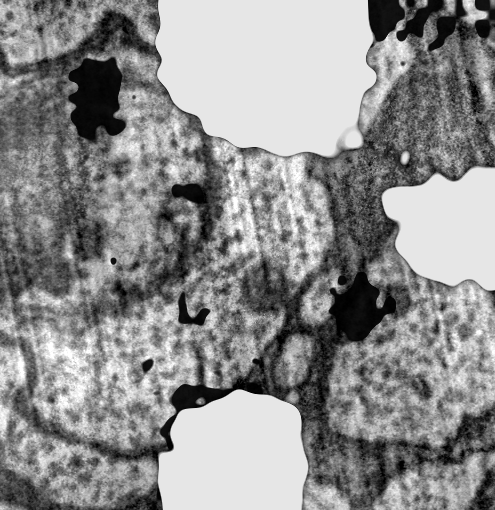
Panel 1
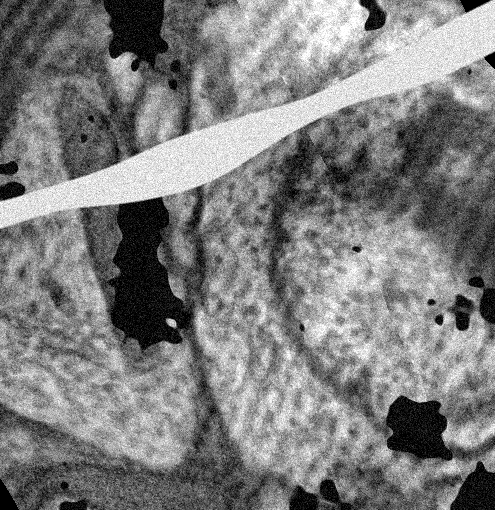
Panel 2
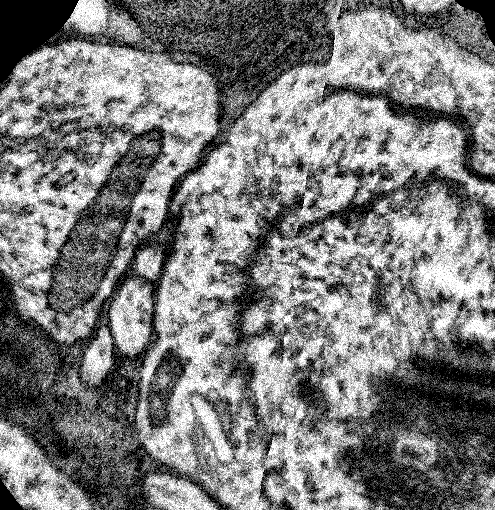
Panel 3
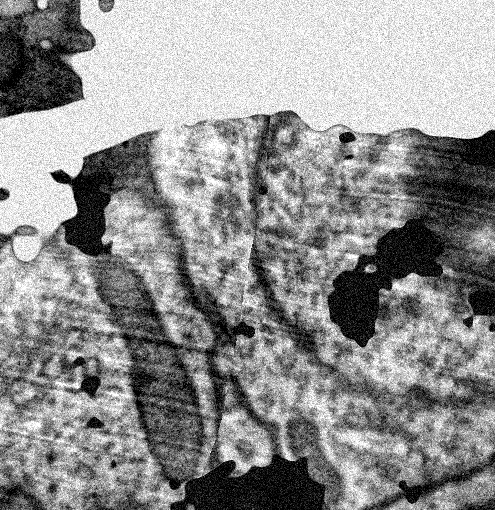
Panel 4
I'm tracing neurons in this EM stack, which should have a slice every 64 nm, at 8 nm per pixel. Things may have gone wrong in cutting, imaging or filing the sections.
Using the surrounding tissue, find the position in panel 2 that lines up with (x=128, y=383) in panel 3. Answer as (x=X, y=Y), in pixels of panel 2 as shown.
(x=175, y=48)

